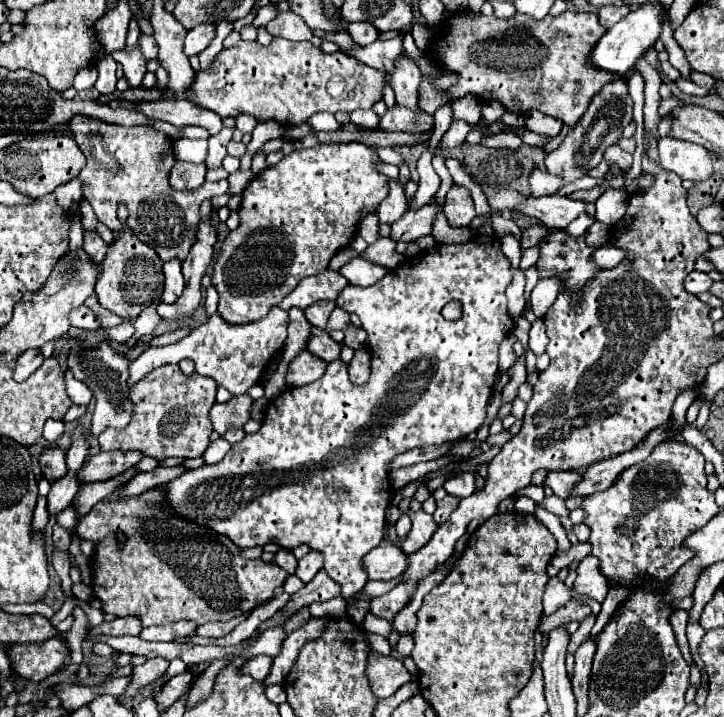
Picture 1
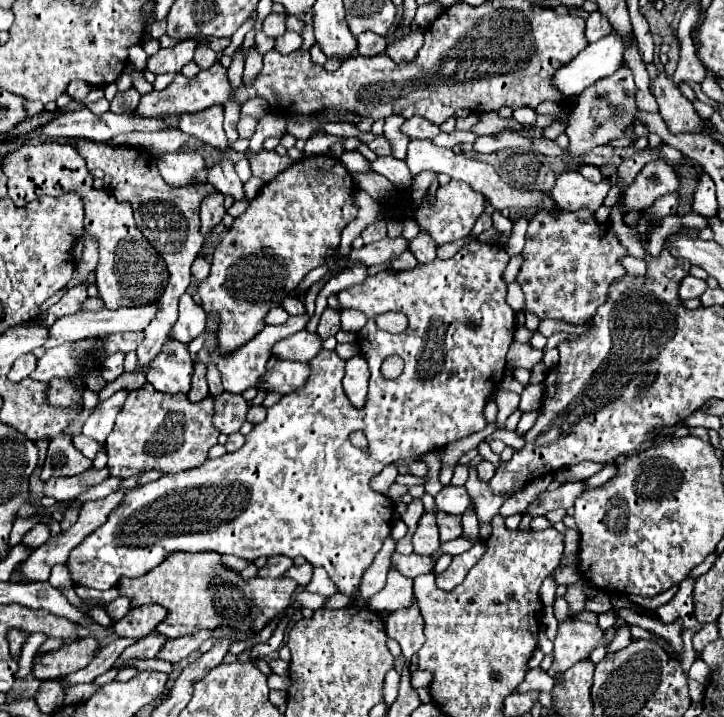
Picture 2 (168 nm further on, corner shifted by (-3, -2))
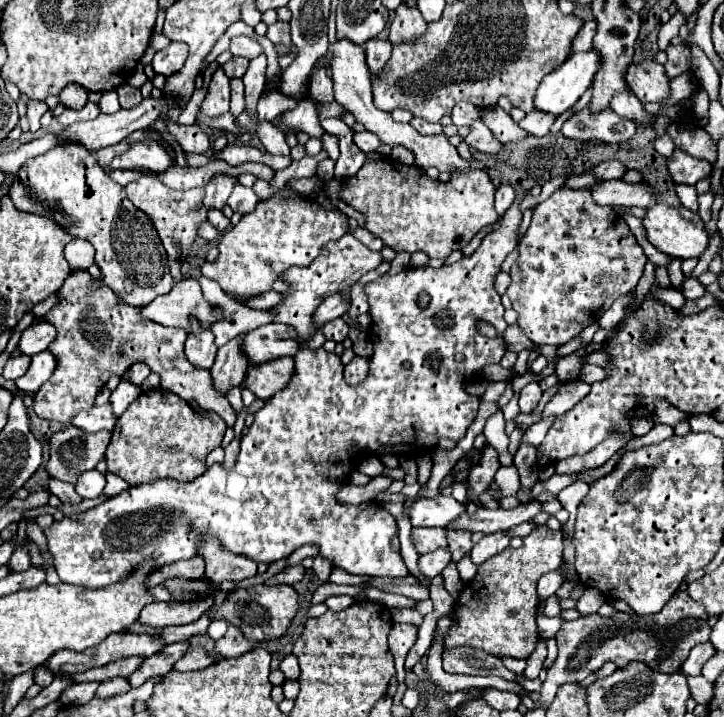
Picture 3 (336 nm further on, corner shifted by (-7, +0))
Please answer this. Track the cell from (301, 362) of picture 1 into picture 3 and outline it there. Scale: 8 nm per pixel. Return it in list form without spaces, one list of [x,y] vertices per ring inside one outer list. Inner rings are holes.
[[[278,358],[272,362],[264,362],[260,364],[260,368],[252,368],[252,372],[248,372],[244,386],[248,390],[252,390],[258,398],[272,398],[276,392],[284,390],[288,380],[292,380],[296,374],[294,368],[294,360],[292,358]]]

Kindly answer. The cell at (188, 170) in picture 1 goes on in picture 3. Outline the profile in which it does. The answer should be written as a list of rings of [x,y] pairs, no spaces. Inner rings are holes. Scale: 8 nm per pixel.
[[[144,140],[144,142],[136,142],[130,146],[128,152],[124,152],[122,156],[116,156],[110,162],[110,168],[116,170],[152,170],[152,172],[166,172],[170,166],[176,164],[176,158],[172,158],[168,154],[168,150],[152,140]]]

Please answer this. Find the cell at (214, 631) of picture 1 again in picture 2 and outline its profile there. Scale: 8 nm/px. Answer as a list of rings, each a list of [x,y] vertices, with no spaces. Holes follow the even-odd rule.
[[[200,630],[196,634],[188,634],[188,636],[180,636],[174,640],[166,640],[164,650],[160,650],[160,654],[156,654],[158,660],[166,660],[170,664],[176,664],[180,660],[184,660],[188,654],[192,654],[194,650],[200,648],[200,644],[210,638],[210,630]]]

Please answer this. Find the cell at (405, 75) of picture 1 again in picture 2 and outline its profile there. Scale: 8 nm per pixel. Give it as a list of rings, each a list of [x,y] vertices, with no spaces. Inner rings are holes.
[[[410,30],[408,34],[402,34],[392,42],[392,46],[386,48],[386,54],[396,62],[396,64],[408,64],[416,58],[418,50],[424,44],[424,34],[420,30]]]

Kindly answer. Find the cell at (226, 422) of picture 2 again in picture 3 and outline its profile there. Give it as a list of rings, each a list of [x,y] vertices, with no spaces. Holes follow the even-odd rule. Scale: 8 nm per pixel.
[[[72,272],[64,286],[60,288],[60,304],[54,306],[44,318],[54,324],[58,330],[56,340],[50,344],[52,354],[58,360],[58,366],[50,380],[36,392],[34,412],[46,420],[58,420],[64,426],[70,426],[72,416],[80,410],[90,410],[94,406],[94,396],[112,374],[122,376],[130,364],[144,360],[150,364],[150,370],[162,378],[162,388],[182,396],[190,402],[192,398],[200,408],[214,410],[228,428],[236,422],[236,410],[230,402],[214,388],[212,376],[208,370],[194,366],[184,356],[186,332],[182,328],[166,328],[144,320],[136,306],[122,302],[102,280],[92,280],[84,272]]]

